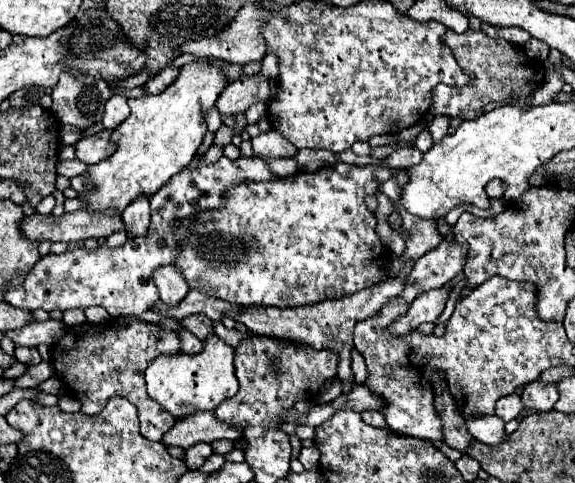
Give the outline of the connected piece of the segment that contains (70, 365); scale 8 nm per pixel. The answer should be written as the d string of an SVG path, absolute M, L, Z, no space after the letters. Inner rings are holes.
M115 318L115 324L85 322L81 326L67 328L65 336L51 350L51 364L57 378L61 378L61 382L65 384L67 394L83 402L83 414L99 414L109 398L123 396L137 406L141 434L147 440L161 442L163 434L175 424L175 418L147 396L143 372L149 362L165 352L181 352L179 334L175 330L163 330L151 322Z

